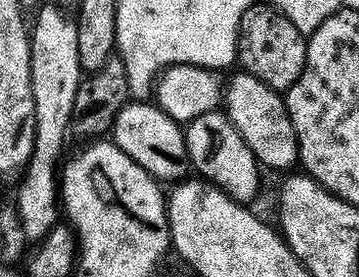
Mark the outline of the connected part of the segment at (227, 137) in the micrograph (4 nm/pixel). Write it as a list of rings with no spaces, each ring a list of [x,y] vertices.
[[[222,111],[207,112],[188,121],[183,128],[183,145],[187,147],[185,157],[188,165],[195,168],[200,177],[216,184],[233,200],[251,202],[259,192],[261,167],[249,146],[241,138]]]

